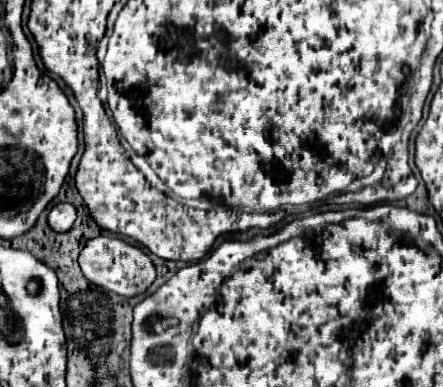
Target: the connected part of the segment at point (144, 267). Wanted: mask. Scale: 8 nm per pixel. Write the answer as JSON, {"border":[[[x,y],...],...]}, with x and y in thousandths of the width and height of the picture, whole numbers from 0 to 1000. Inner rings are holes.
{"border":[[[214,612],[201,618],[178,659],[178,685],[187,711],[214,731],[219,742],[233,742],[242,752],[255,752],[278,767],[305,767],[327,757],[341,731],[350,726],[350,687],[332,654],[318,638],[291,633],[282,623],[269,623],[264,612]]]}

